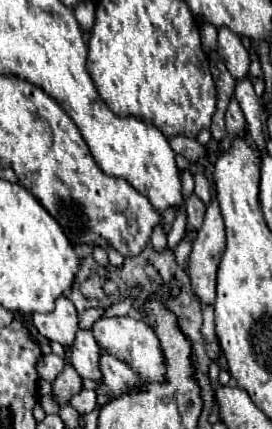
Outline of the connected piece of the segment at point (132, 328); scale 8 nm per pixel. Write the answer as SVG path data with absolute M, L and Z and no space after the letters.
M133 316L99 318L93 324L93 334L95 334L99 346L103 346L113 356L127 362L139 374L141 380L147 380L147 382L161 382L163 380L165 360L163 360L163 352L159 348L159 340L157 340L153 328L147 322L143 322L141 318L133 318Z

